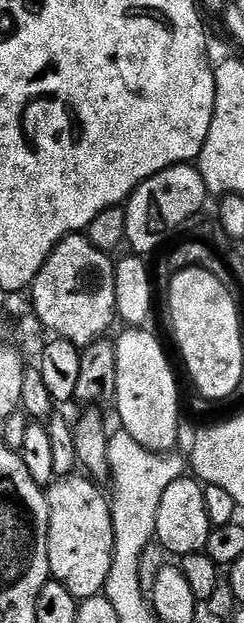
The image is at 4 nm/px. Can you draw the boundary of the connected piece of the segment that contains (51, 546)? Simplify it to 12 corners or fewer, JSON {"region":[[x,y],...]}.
{"region":[[89,476],[45,490],[50,576],[79,599],[105,590],[110,501]]}

